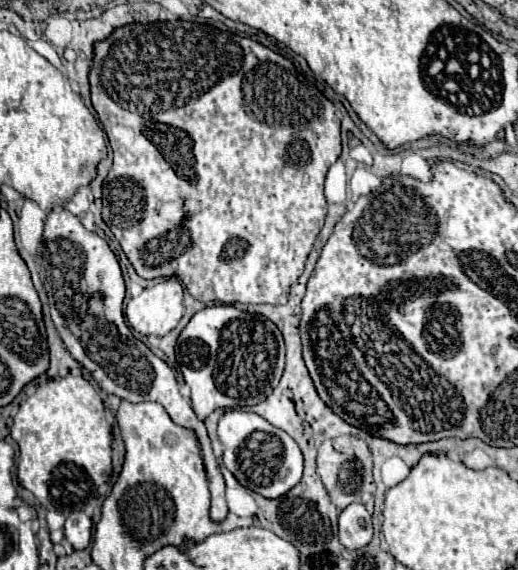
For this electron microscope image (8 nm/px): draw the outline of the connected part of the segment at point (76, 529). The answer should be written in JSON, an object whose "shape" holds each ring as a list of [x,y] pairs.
{"shape":[[[73,511],[65,521],[65,539],[73,545],[73,549],[85,549],[91,541],[93,521],[83,511]]]}

